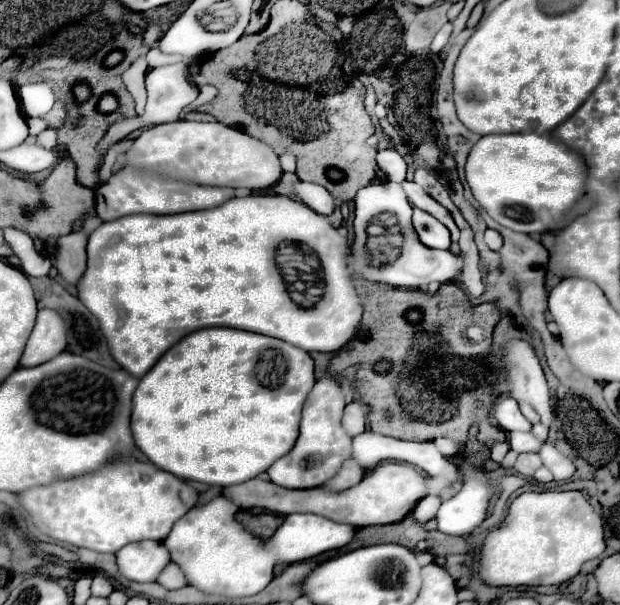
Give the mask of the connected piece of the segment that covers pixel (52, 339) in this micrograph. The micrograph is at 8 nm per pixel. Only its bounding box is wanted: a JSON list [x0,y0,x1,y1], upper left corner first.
[21,308,67,366]

